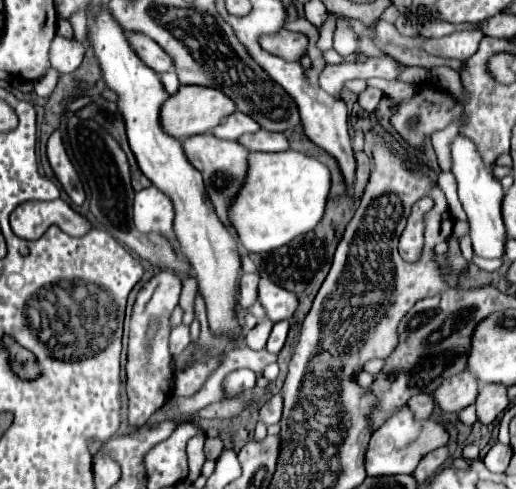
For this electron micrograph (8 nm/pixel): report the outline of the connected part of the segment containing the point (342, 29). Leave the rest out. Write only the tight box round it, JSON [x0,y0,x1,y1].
[334,21,358,57]

